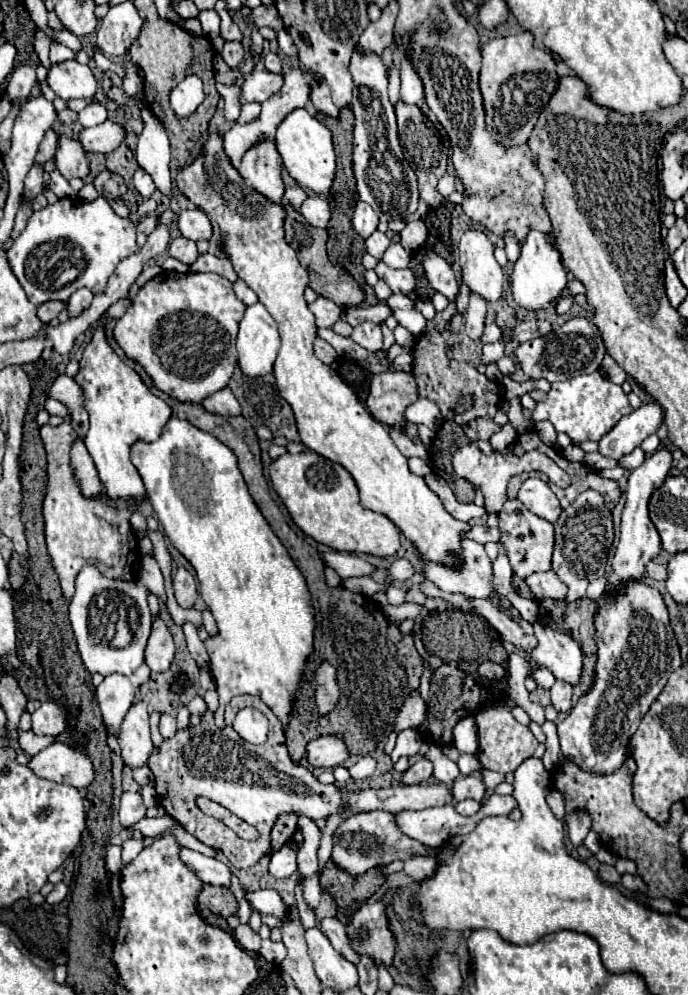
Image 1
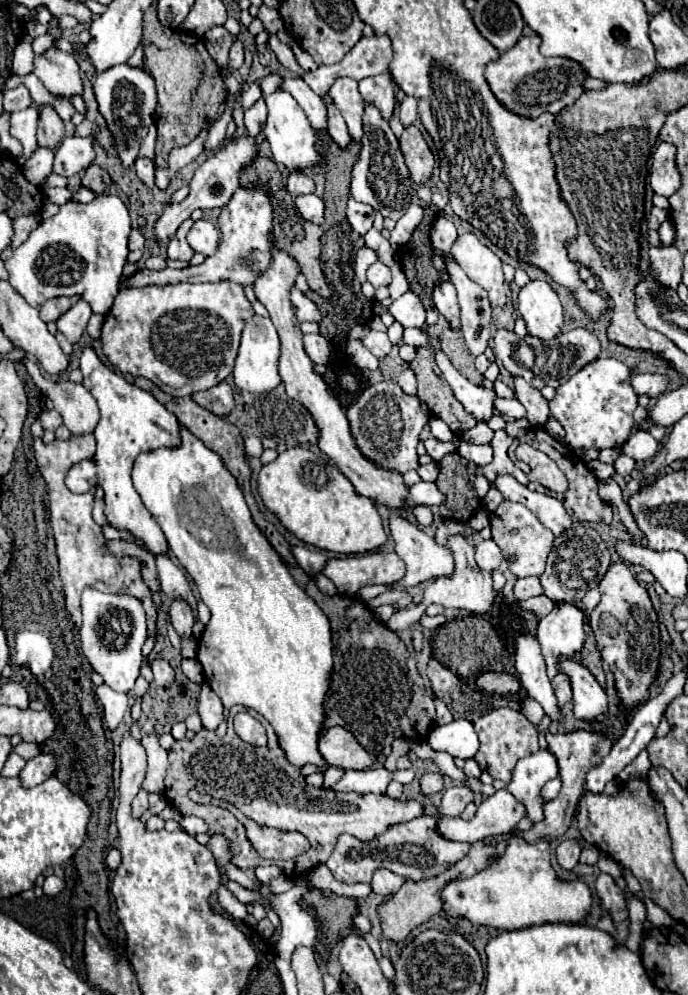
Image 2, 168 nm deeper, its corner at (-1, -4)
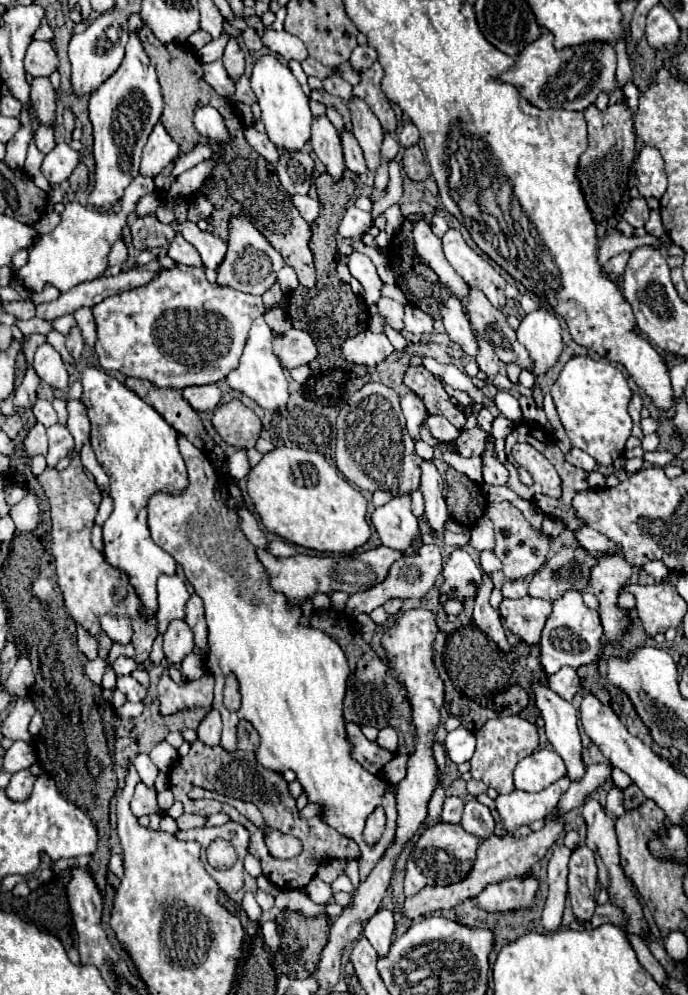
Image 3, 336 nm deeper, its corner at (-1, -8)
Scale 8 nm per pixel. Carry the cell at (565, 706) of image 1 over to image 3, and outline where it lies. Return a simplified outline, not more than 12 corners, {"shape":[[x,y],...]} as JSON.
{"shape":[[562,667],[548,679],[548,687],[572,701],[580,691],[576,669]]}

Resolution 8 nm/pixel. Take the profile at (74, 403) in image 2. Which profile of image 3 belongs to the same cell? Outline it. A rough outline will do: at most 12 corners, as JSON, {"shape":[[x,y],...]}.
{"shape":[[68,401],[74,452],[88,443],[90,421],[82,401]]}

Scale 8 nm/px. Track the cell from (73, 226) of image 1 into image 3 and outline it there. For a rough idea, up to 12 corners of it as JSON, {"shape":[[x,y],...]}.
{"shape":[[66,203],[16,275],[66,293],[106,269],[126,215]]}

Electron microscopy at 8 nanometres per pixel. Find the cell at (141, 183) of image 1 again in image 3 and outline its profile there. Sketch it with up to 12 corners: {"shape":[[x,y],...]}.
{"shape":[[158,121],[142,149],[140,175],[156,177],[180,155]]}

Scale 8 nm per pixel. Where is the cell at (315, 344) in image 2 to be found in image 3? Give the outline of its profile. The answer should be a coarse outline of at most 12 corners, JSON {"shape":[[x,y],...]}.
{"shape":[[300,329],[274,335],[272,349],[284,369],[308,365],[318,353]]}

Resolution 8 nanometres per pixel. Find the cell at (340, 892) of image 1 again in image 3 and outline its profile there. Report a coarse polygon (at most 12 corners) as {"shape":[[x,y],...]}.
{"shape":[[286,915],[274,969],[308,979],[328,941],[328,917]]}

